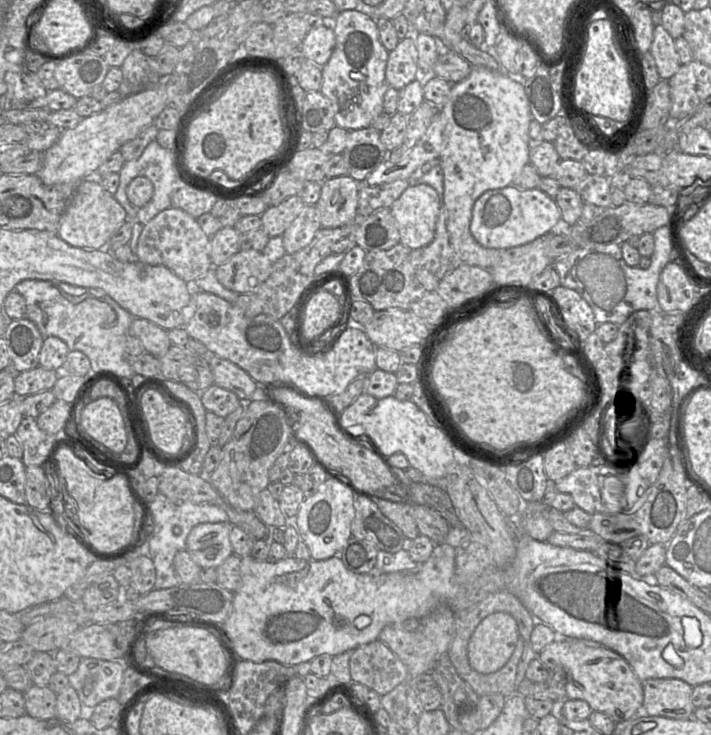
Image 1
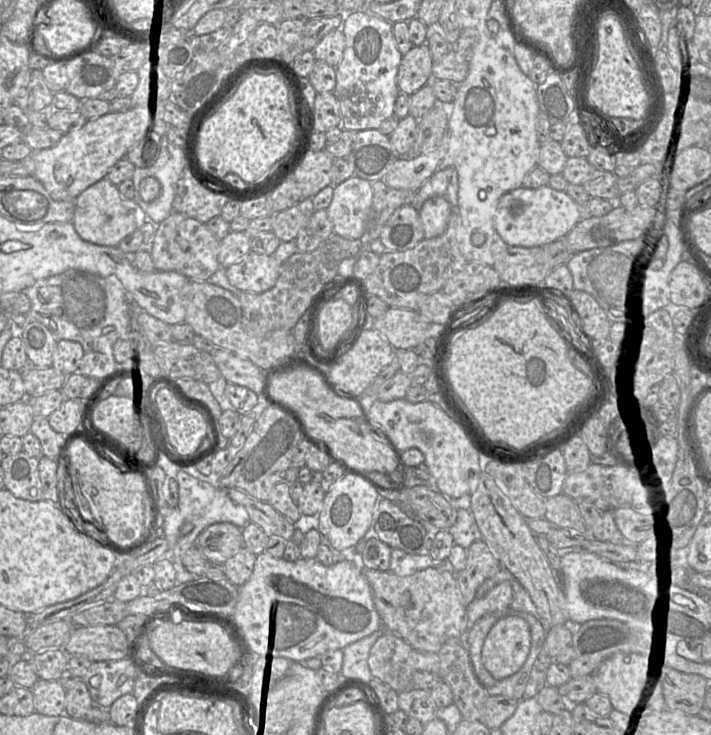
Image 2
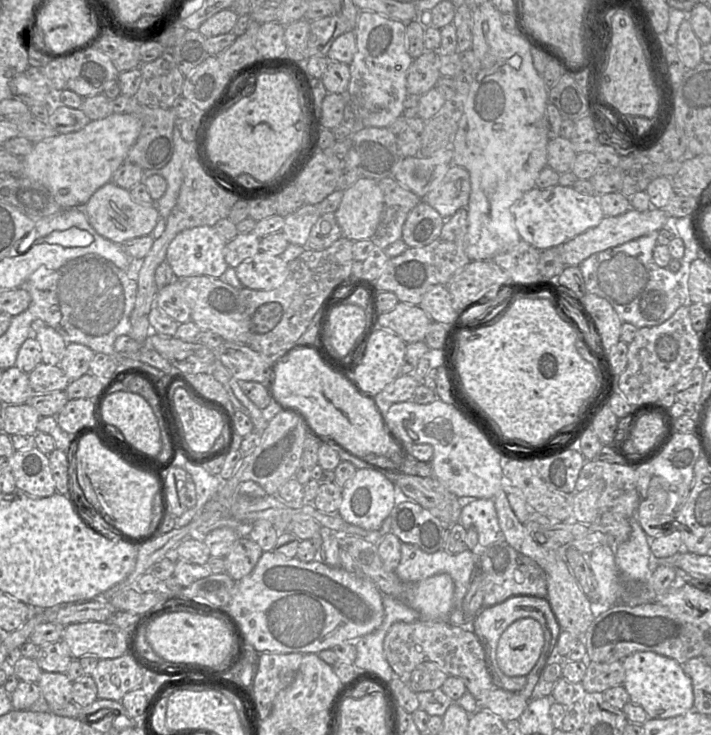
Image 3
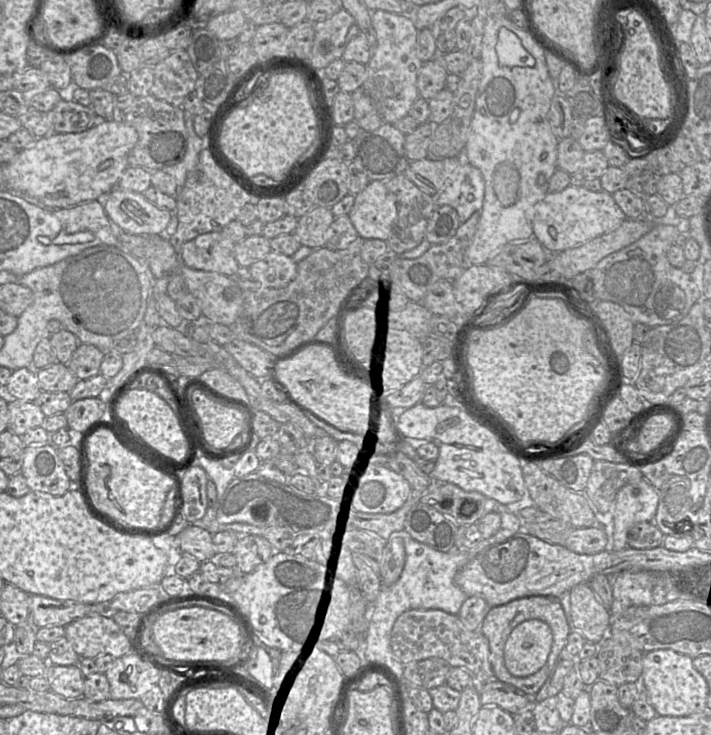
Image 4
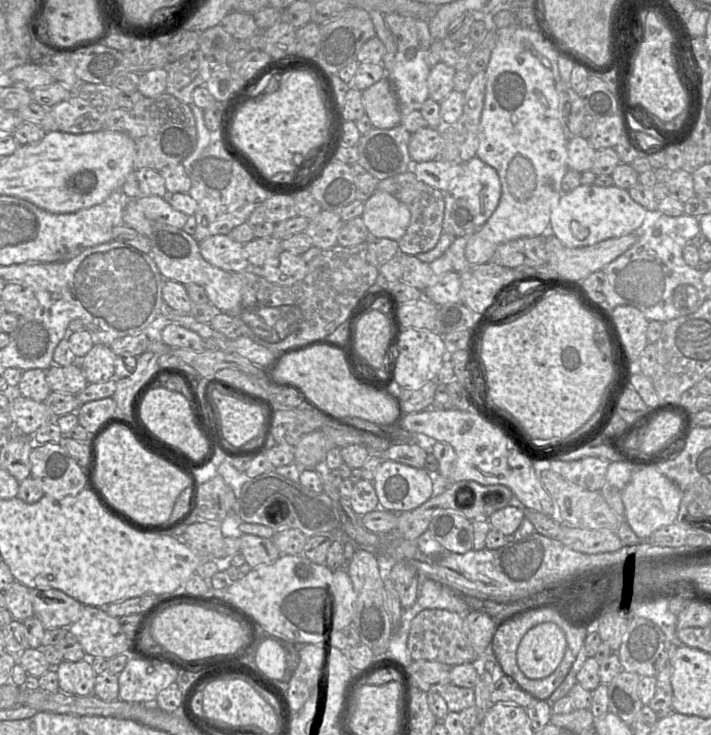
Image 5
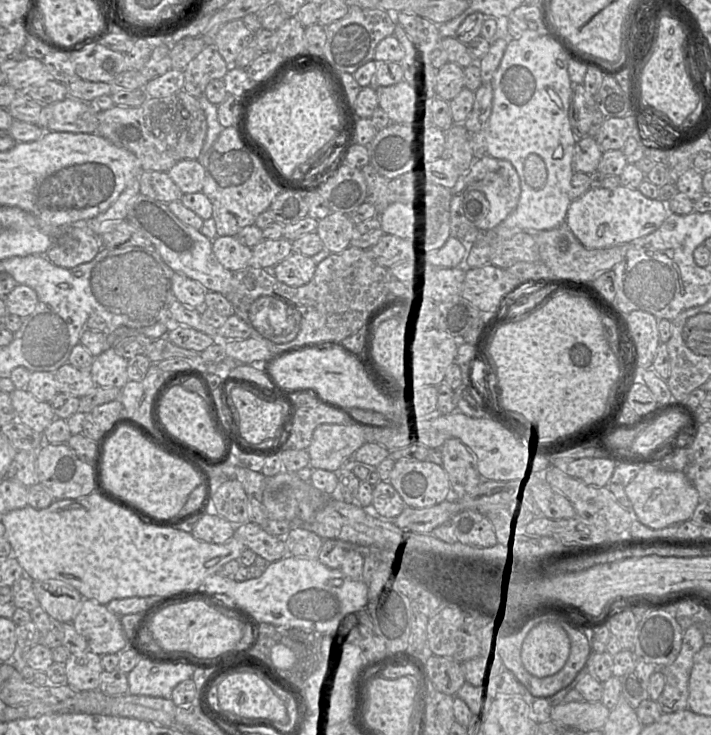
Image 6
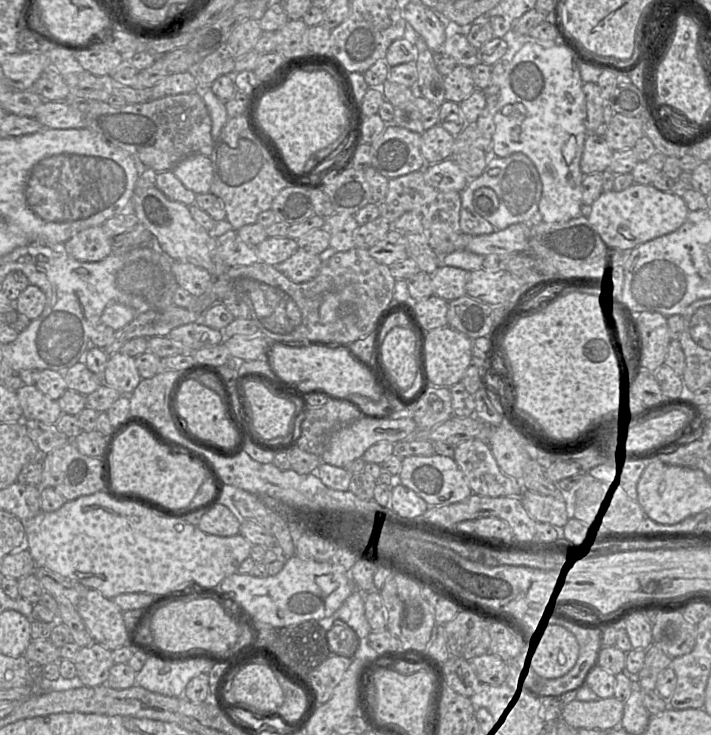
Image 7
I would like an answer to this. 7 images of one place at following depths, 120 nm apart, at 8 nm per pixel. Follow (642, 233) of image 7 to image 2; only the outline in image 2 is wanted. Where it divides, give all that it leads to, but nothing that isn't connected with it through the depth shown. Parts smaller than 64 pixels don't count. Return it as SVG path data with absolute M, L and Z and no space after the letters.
M549 185L537 189L520 187L499 199L494 227L506 244L531 248L564 237L583 217L591 216L584 216L584 207L578 206L565 191L557 191Z

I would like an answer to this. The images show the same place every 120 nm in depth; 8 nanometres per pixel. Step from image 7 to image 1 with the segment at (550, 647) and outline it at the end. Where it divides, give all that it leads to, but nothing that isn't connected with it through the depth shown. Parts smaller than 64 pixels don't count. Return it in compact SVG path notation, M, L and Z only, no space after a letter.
M494 612L476 627L468 643L468 659L474 670L490 674L510 659L519 639L517 622L507 612Z

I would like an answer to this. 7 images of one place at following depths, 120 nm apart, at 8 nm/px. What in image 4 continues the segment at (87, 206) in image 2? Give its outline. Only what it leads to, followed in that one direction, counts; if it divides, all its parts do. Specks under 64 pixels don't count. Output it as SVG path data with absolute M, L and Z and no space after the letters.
M118 187L105 196L103 205L113 225L134 235L163 235L173 214L154 205L142 193Z

